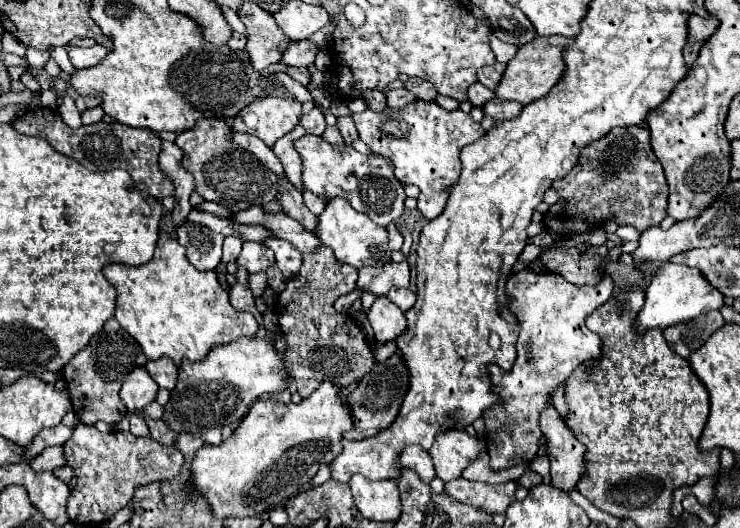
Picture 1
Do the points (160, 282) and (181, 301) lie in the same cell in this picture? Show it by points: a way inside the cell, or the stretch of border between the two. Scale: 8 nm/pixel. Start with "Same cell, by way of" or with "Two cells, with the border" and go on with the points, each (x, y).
Same cell, by way of (170, 292)

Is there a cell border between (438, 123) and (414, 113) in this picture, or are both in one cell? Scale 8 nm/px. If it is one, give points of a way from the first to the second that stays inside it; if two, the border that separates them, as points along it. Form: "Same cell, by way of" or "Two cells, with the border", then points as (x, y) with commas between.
Same cell, by way of (443, 133), (434, 147)

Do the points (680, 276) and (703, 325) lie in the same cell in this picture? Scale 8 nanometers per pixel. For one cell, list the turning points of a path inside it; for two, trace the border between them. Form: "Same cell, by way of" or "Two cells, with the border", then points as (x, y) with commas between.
Two cells, with the border (663, 331), (674, 324), (693, 320), (695, 317), (707, 315), (711, 311), (720, 311)

